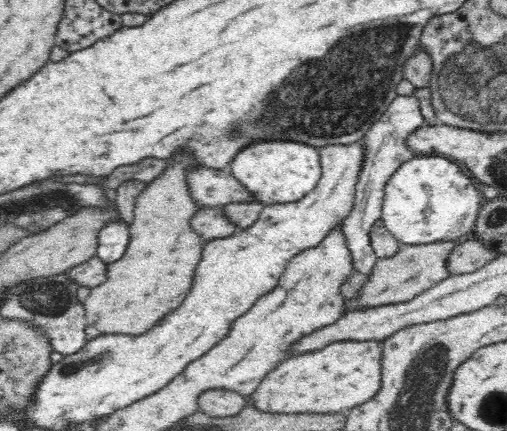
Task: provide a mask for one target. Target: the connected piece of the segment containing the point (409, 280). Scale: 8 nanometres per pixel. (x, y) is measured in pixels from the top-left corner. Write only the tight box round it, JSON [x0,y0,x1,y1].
[346,234,470,310]

